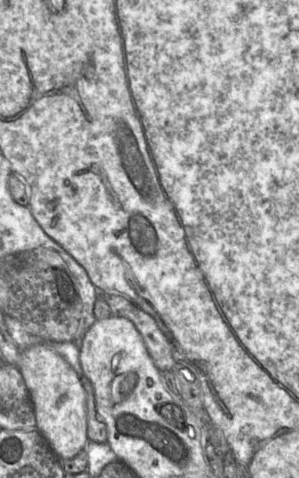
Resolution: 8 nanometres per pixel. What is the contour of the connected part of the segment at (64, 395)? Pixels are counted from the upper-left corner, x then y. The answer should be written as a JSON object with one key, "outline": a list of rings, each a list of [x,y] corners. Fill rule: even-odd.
{"outline":[[[47,342],[21,350],[17,368],[28,389],[36,418],[36,430],[60,459],[71,459],[87,445],[86,392],[79,375]]]}

